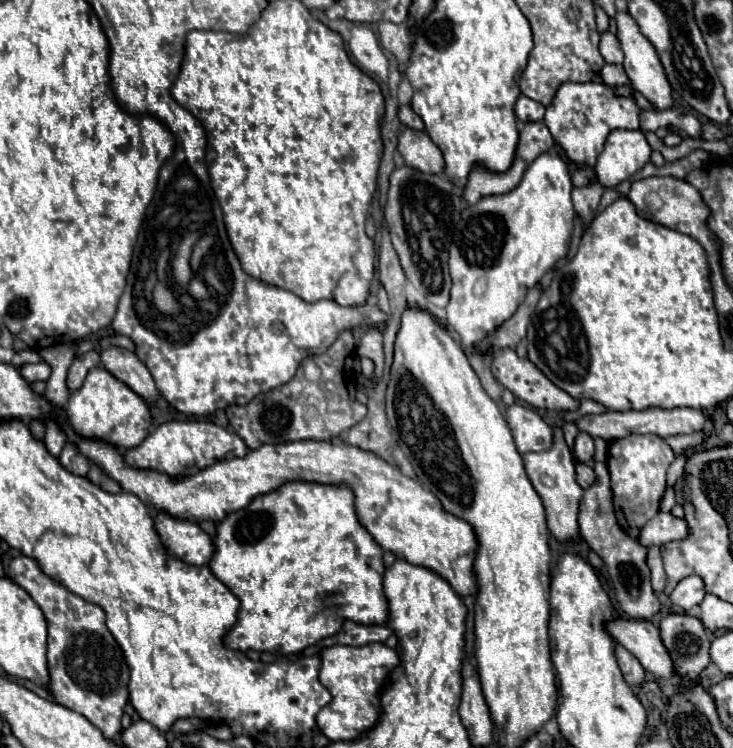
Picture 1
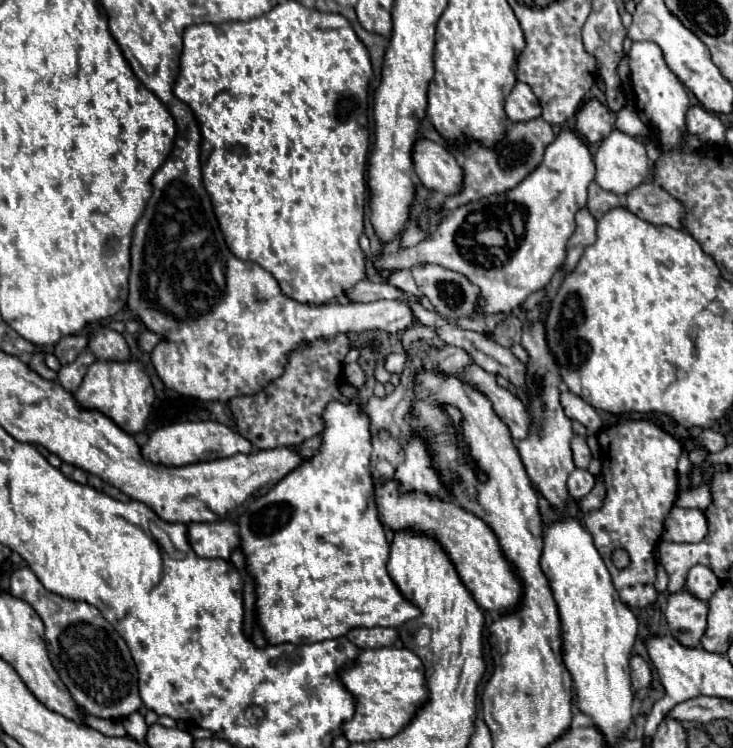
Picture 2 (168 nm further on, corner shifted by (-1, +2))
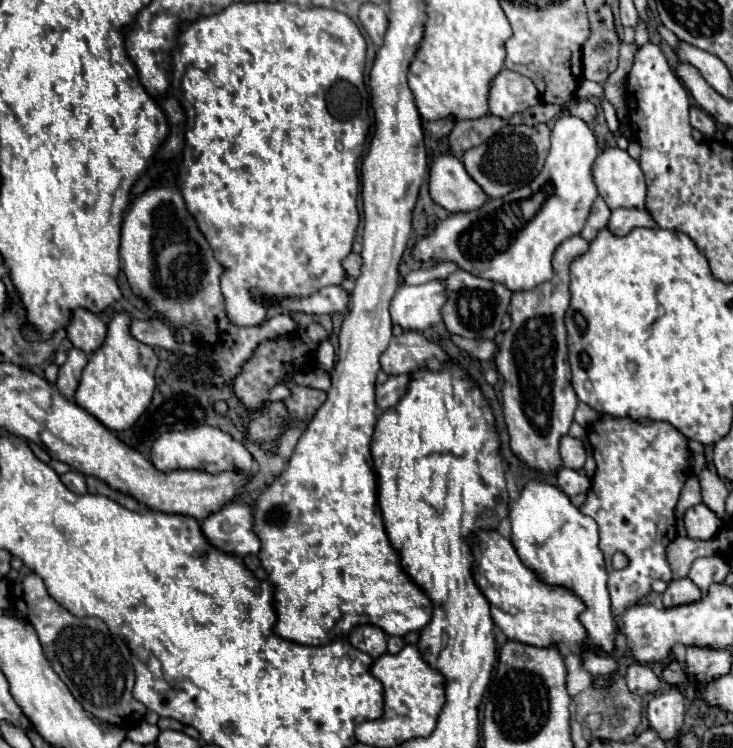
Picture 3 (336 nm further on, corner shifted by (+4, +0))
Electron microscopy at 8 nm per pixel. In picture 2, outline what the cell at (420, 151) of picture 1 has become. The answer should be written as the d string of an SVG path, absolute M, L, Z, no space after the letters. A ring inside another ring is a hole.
M418 140L414 146L414 170L428 190L444 196L458 194L462 190L462 166L444 142Z

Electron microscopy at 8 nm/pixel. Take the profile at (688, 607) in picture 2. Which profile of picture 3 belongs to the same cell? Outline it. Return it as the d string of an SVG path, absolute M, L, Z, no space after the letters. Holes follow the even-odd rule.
M689 578L671 580L667 590L663 592L663 606L665 608L675 608L681 604L693 604L697 600L701 600L701 592Z

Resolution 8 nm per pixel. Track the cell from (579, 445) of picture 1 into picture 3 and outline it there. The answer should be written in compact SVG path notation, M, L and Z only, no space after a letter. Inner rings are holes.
M563 436L559 448L561 448L565 468L573 468L573 470L583 468L583 464L585 464L585 448L583 448L581 440L577 440L573 436Z

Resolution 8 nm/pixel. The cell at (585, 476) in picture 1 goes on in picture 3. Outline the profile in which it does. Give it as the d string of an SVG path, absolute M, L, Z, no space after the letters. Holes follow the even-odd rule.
M561 468L557 472L557 482L559 482L559 488L567 494L567 496L575 496L575 494L581 494L581 492L587 492L591 482L585 474L577 472L577 470L571 470L571 468Z

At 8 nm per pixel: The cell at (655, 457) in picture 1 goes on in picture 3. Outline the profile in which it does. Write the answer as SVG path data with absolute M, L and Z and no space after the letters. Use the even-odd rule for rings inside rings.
M603 418L587 428L589 442L593 446L593 456L597 462L597 472L593 476L593 486L587 494L581 512L591 516L599 526L599 548L605 556L607 574L609 574L609 594L613 616L619 618L627 608L639 604L645 596L651 594L651 582L661 578L671 582L671 570L665 560L667 544L677 536L675 532L675 504L683 482L689 478L689 448L681 432L677 432L667 422L653 422L651 426L641 426L629 418ZM613 552L623 552L629 558L627 568L615 570L611 566Z

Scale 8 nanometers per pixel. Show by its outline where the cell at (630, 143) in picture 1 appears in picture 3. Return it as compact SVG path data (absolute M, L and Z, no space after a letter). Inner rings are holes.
M605 148L599 152L599 156L593 162L593 182L597 186L599 196L607 202L607 206L611 210L615 208L643 208L645 206L645 178L643 178L643 170L639 166L639 162L635 158L631 158L627 154L627 150L621 148Z

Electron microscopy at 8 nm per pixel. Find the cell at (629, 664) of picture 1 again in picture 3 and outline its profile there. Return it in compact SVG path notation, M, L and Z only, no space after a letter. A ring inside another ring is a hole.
M633 662L629 668L627 668L627 674L625 674L625 680L627 680L627 686L631 692L643 696L647 692L655 692L659 688L659 678L657 674L641 664L641 662Z

